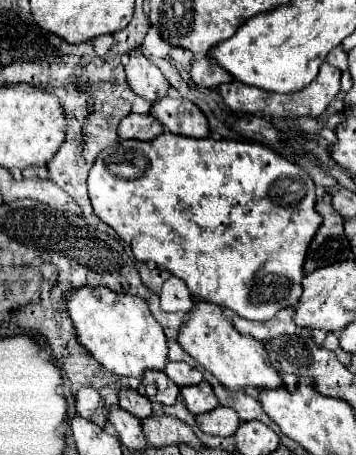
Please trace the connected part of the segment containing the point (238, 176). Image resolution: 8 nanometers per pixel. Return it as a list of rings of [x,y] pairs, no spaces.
[[[162,133],[152,141],[120,141],[114,147],[108,147],[98,155],[88,175],[88,193],[90,193],[90,201],[92,201],[96,215],[102,221],[106,221],[132,247],[132,253],[138,261],[144,261],[144,263],[152,261],[158,267],[168,269],[172,275],[180,277],[188,285],[194,297],[218,303],[250,321],[270,321],[276,317],[280,309],[296,307],[302,295],[306,253],[308,253],[310,241],[314,239],[316,231],[322,225],[322,217],[314,207],[316,193],[314,193],[314,183],[308,177],[308,173],[300,169],[296,163],[290,163],[288,159],[278,155],[276,151],[260,143],[240,143],[234,139],[214,139],[214,137],[192,139],[192,137],[174,135],[174,133]]]

